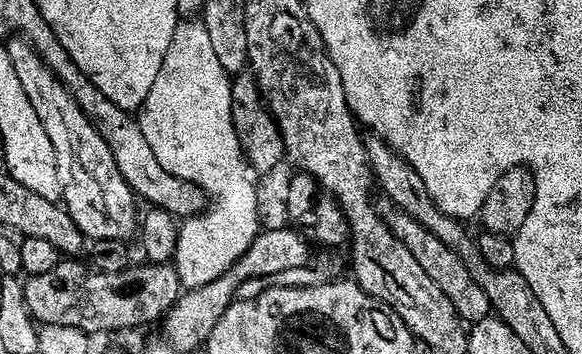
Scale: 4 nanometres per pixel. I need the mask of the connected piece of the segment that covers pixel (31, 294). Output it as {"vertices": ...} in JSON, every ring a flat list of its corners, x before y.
{"vertices":[[64,260,46,275,34,275,23,283,28,311,37,323,45,326,65,326,85,330,89,336,112,334,115,330,132,330,135,326,159,323,176,306,182,296,180,277,172,264,143,264,122,274,104,274,83,266,80,260]]}

